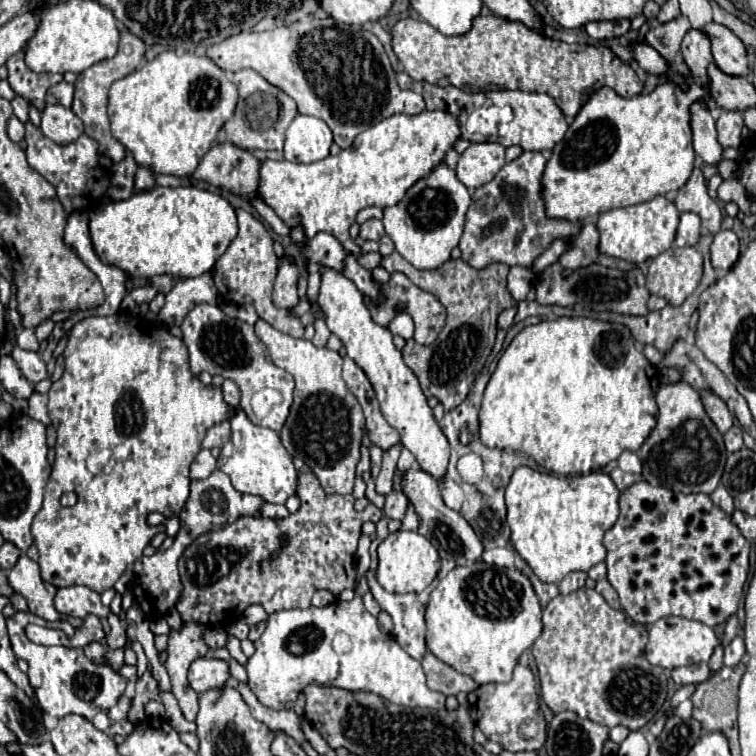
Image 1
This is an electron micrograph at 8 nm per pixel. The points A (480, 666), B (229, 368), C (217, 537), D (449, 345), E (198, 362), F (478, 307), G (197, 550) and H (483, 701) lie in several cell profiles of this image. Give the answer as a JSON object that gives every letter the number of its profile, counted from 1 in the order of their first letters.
{"A":1,"B":2,"C":3,"D":4,"E":2,"F":4,"G":3,"H":5}

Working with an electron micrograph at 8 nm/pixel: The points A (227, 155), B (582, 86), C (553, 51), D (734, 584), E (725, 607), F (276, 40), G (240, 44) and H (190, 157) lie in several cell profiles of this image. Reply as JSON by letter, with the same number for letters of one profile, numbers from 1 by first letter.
{"A":1,"B":2,"C":2,"D":3,"E":3,"F":4,"G":4,"H":5}

